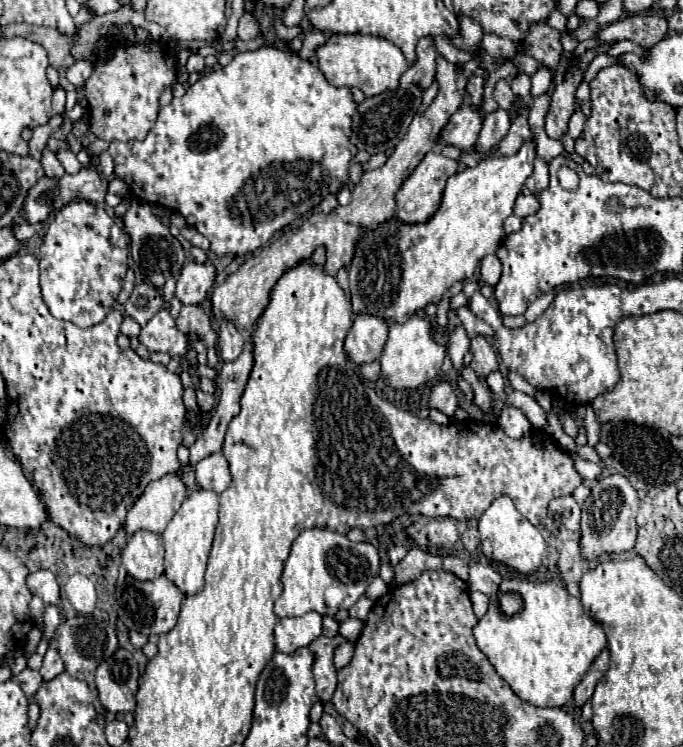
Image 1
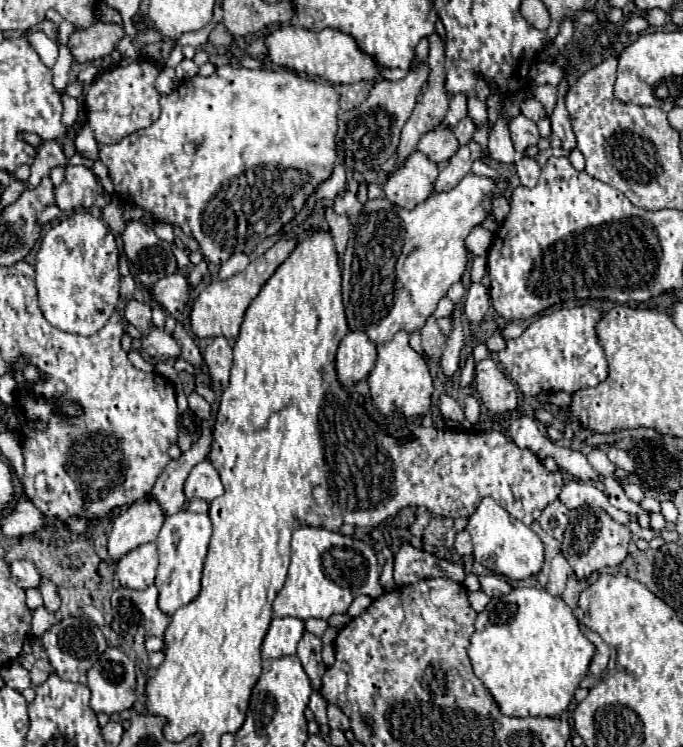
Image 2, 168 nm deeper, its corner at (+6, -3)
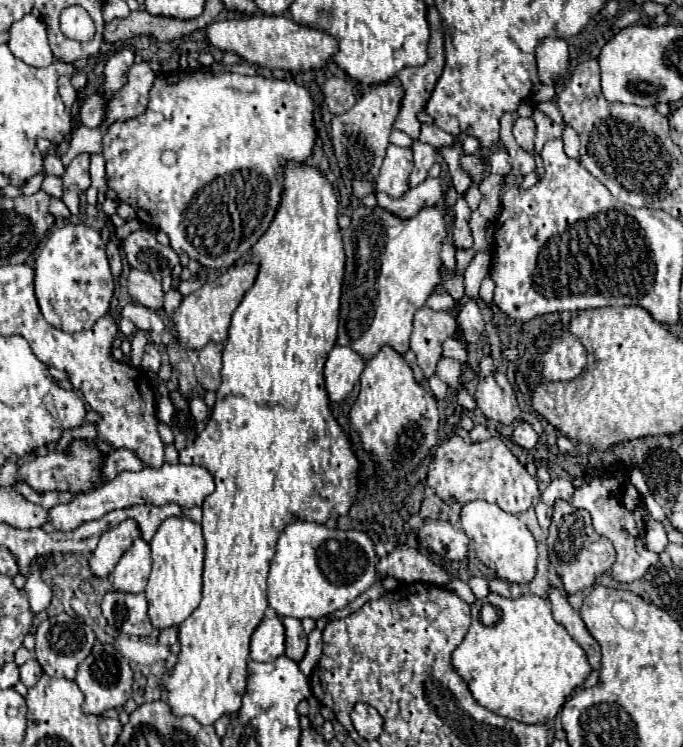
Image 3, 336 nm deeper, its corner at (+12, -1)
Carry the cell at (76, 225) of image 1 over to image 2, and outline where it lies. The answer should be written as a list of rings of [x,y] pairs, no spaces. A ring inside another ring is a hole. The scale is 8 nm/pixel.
[[[74,212],[56,226],[52,226],[42,238],[40,250],[36,254],[36,288],[44,318],[52,326],[80,336],[96,334],[114,314],[118,304],[118,290],[120,290],[118,246],[108,226],[102,220],[94,218],[90,212]]]

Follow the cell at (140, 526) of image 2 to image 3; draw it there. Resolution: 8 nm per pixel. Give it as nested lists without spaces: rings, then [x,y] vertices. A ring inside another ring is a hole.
[[[124,520],[116,528],[110,528],[102,534],[96,550],[90,558],[90,570],[96,576],[110,576],[122,554],[132,546],[134,538],[140,536],[140,528],[136,528],[136,520]]]

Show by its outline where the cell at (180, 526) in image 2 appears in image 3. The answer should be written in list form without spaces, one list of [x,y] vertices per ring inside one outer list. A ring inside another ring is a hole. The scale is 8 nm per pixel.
[[[188,516],[168,518],[160,524],[152,542],[152,572],[146,586],[148,616],[154,628],[170,628],[182,624],[200,604],[202,594],[202,560],[204,560],[204,534],[202,526]]]

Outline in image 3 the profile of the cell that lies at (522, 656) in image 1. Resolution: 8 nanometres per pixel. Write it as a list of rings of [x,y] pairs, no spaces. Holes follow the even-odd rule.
[[[488,594],[472,606],[472,624],[462,640],[462,644],[452,654],[452,666],[468,684],[476,702],[494,714],[514,718],[526,724],[550,722],[560,712],[562,704],[572,696],[574,688],[578,688],[588,674],[592,672],[588,658],[580,644],[566,632],[562,624],[558,624],[552,616],[552,604],[548,598],[540,598],[534,594],[522,594],[518,598],[504,598],[498,594]],[[484,608],[492,608],[490,618],[484,614]]]

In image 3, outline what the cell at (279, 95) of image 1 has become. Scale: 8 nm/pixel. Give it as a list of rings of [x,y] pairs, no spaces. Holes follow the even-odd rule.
[[[174,72],[170,76],[160,76],[154,80],[150,90],[150,104],[148,110],[126,122],[112,124],[102,140],[102,156],[106,160],[106,182],[112,188],[120,202],[126,202],[134,208],[138,220],[142,224],[160,228],[170,236],[170,246],[180,254],[186,252],[190,258],[196,258],[204,268],[228,268],[236,264],[244,256],[244,250],[250,250],[260,236],[272,224],[282,192],[284,192],[284,170],[286,162],[306,162],[312,156],[314,142],[316,142],[316,128],[314,128],[314,100],[310,92],[296,84],[294,80],[280,80],[280,78],[264,78],[264,76],[244,76],[244,74],[212,74],[212,72]]]

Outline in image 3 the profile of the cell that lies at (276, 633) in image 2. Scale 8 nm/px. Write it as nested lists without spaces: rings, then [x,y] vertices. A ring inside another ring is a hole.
[[[266,616],[252,634],[250,658],[256,662],[276,660],[284,654],[284,624],[278,616]]]

